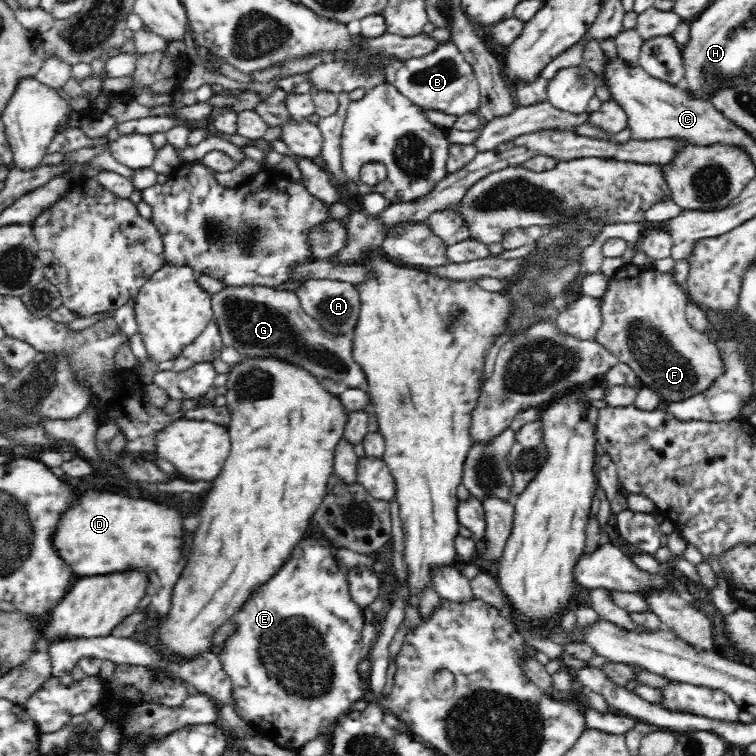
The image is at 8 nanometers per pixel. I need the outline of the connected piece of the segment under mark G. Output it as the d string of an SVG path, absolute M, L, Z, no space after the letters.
M224 287L211 296L214 316L223 343L250 359L276 359L298 365L318 379L343 382L348 389L366 388L366 373L353 357L353 341L348 335L328 332L303 308L295 292L274 287Z

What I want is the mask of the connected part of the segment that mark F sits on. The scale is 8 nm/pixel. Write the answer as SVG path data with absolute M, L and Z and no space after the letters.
M623 264L611 276L606 294L601 298L602 328L594 340L630 366L642 387L655 390L665 402L676 403L700 394L725 373L726 365L714 337L695 330L686 320L684 310L690 302L686 289L672 279L671 268L662 273L654 267Z

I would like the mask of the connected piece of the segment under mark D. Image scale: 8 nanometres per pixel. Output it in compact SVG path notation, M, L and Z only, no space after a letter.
M88 490L82 494L74 506L63 514L60 526L56 530L56 550L60 550L62 559L72 567L72 570L80 576L100 576L100 574L112 574L112 572L126 572L136 570L144 572L146 576L146 595L152 599L154 608L164 615L168 612L172 601L172 588L176 584L176 578L180 578L180 572L186 564L182 546L184 546L184 526L182 526L182 514L174 508L168 508L158 502L148 502L140 498L128 498L120 494L108 494L108 492L94 492Z

